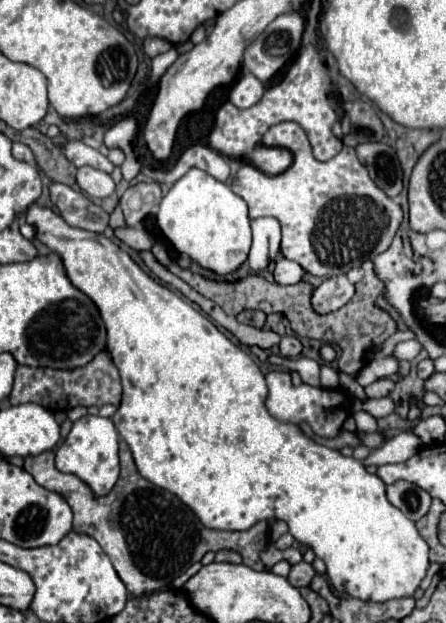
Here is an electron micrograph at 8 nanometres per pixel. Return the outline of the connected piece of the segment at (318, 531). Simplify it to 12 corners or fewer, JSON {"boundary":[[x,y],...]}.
{"boundary":[[26,221],[100,309],[136,467],[208,529],[286,521],[336,591],[430,565],[362,461],[112,239]]}

